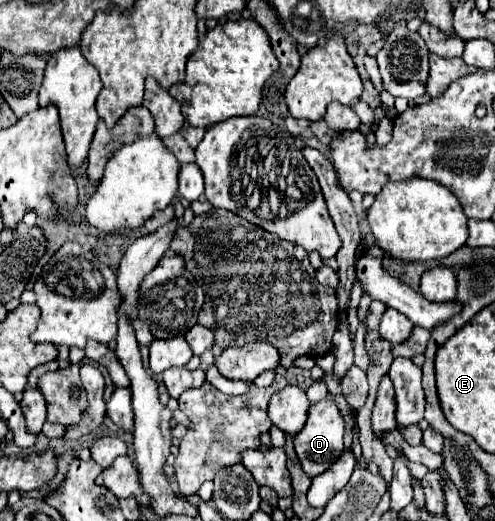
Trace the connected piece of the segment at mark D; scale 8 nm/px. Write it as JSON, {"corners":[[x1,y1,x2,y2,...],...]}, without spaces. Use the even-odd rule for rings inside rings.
{"corners":[[325,398,309,408,307,424,293,438,297,458,299,458,307,476,315,478,315,476,323,474,327,468,331,468,331,464,343,454,343,434,345,434,345,422,343,422,339,408,333,404,333,400]]}

